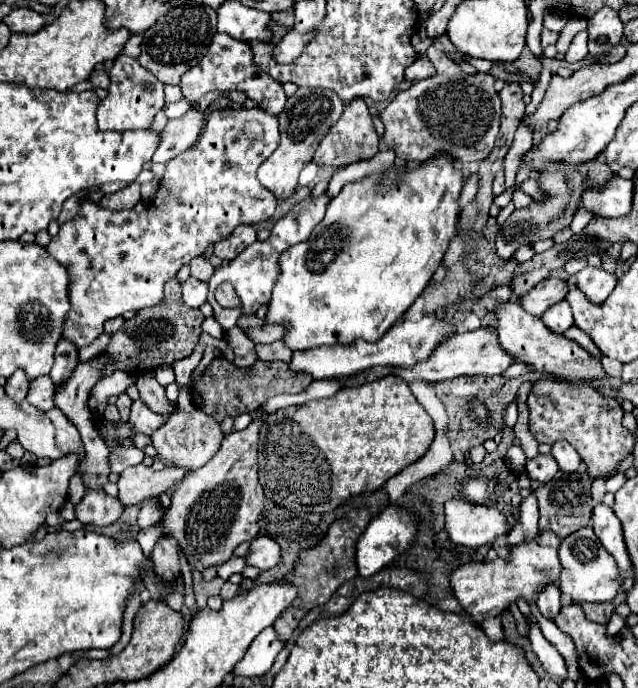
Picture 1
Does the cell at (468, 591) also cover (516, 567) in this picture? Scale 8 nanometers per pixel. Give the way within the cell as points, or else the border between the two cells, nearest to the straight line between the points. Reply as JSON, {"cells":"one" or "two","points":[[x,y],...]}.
{"cells":"one","points":[[470,593],[484,586]]}

